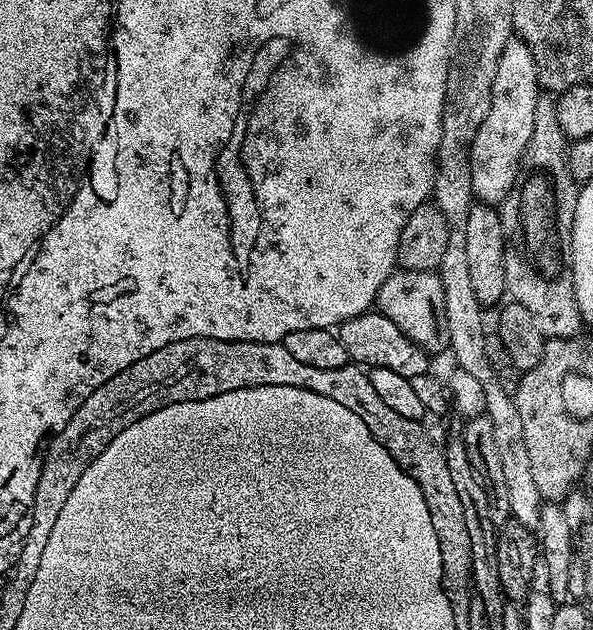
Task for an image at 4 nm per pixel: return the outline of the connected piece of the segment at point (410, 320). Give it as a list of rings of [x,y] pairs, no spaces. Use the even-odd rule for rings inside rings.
[[[402,267],[381,283],[381,291],[375,297],[378,312],[385,315],[385,319],[393,319],[397,327],[417,347],[421,347],[428,355],[435,353],[446,354],[451,348],[449,343],[449,327],[445,313],[445,287],[441,283],[438,272],[413,271]]]

